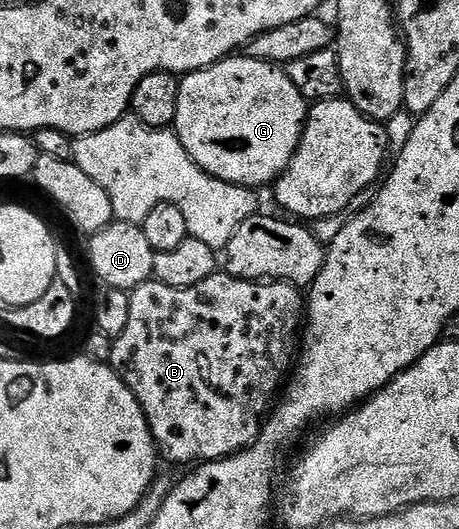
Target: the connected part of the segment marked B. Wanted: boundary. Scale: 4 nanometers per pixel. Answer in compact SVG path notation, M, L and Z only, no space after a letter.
M217 271L209 275L209 279L201 279L197 287L165 287L165 283L154 279L146 281L136 289L130 290L129 323L121 335L111 342L111 369L133 391L137 403L141 403L141 411L145 411L145 419L149 423L149 431L155 440L155 447L160 458L163 457L173 464L190 466L192 463L204 461L220 461L222 457L232 457L242 449L248 449L273 408L289 374L293 369L293 362L297 357L297 350L301 345L301 326L305 321L305 297L296 286L288 285L286 281L242 281L230 277L225 271Z

